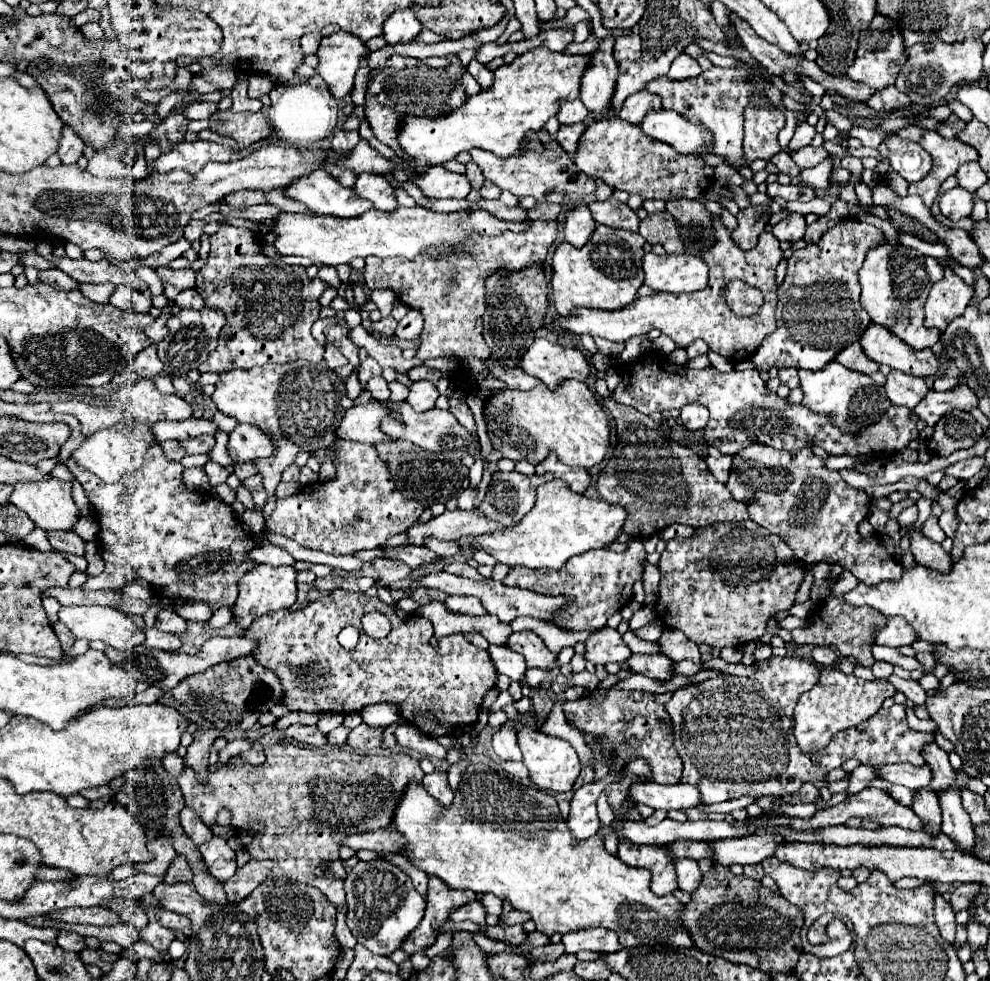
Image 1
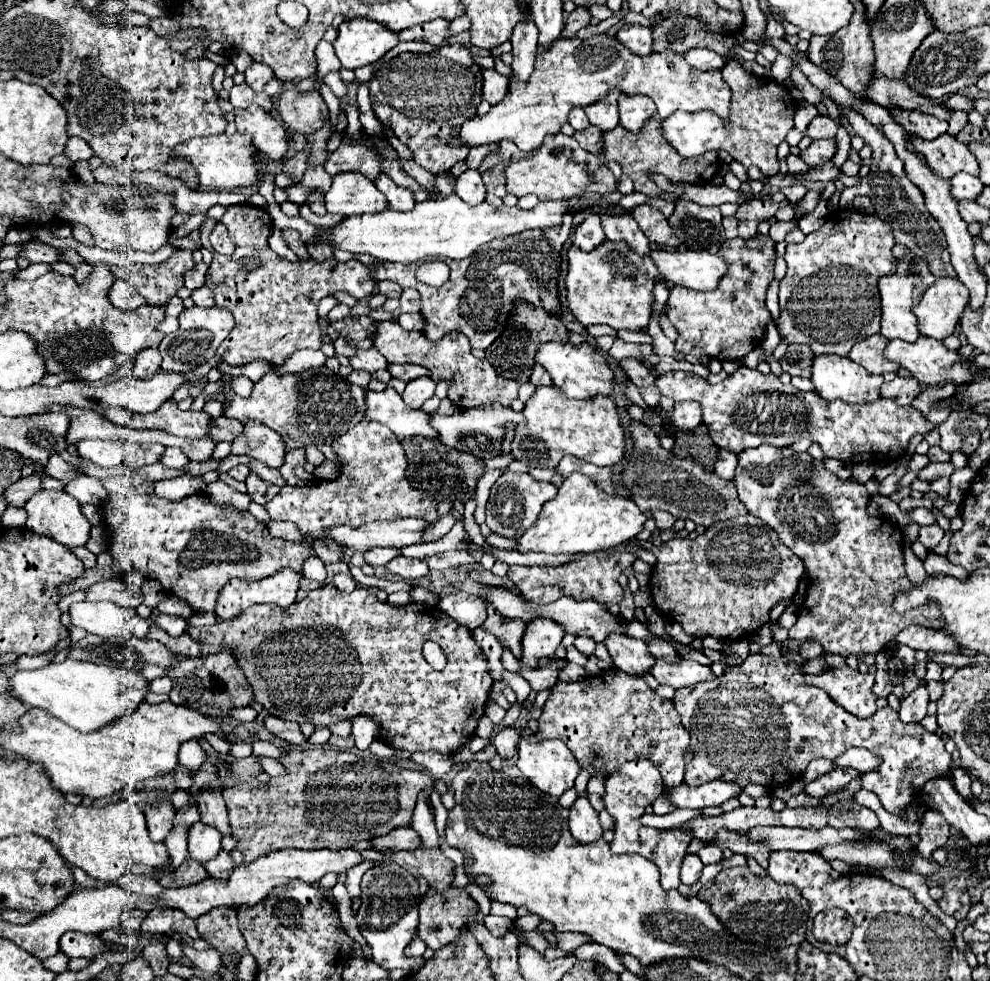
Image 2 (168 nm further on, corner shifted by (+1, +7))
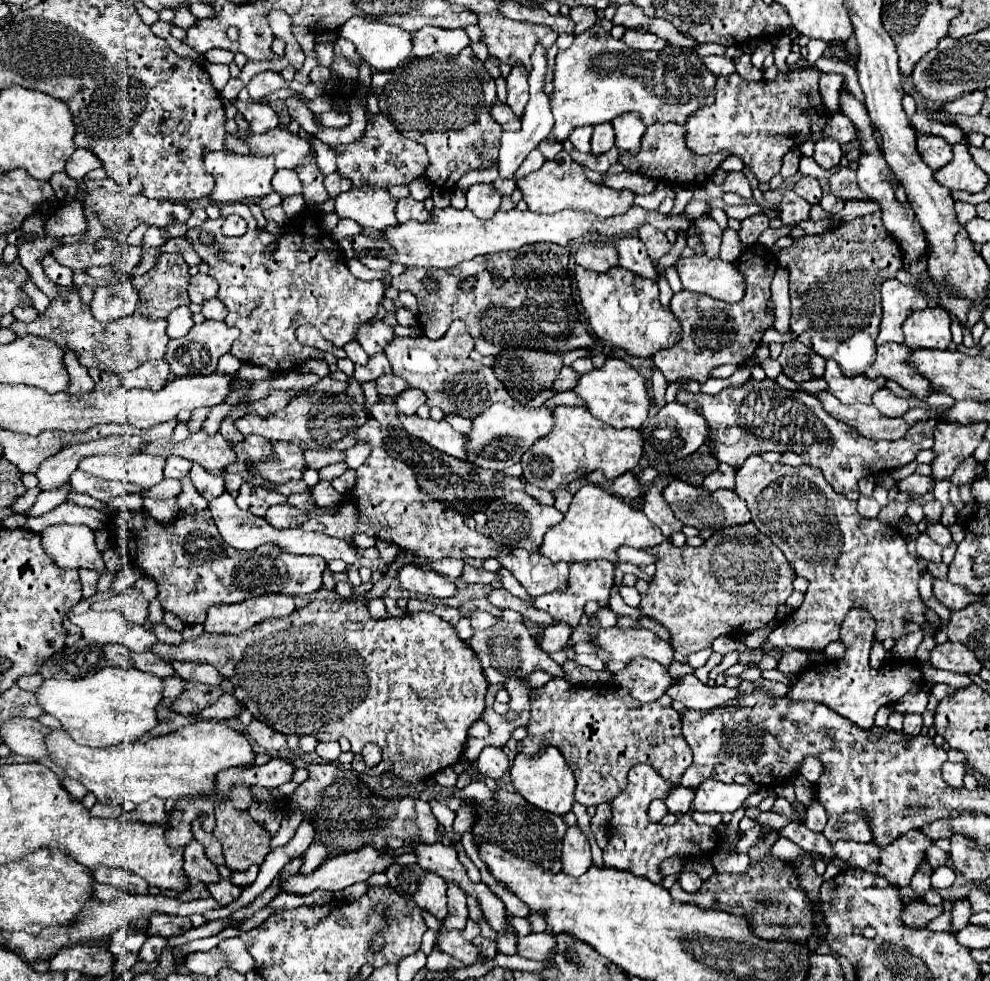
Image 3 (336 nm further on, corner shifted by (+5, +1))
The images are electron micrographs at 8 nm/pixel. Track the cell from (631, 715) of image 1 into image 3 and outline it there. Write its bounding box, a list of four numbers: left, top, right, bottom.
[516,677,692,807]

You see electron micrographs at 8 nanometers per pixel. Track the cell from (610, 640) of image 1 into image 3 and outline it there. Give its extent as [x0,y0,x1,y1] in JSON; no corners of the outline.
[612,657,674,703]

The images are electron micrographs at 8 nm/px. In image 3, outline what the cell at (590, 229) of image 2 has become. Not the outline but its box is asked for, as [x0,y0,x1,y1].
[576,245,618,271]

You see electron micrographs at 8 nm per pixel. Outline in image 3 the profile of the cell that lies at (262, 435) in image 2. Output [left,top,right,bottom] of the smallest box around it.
[252,443,306,483]

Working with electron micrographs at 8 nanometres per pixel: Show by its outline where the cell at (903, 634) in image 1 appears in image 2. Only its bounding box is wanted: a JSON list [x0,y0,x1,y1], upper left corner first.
[894,625,958,653]

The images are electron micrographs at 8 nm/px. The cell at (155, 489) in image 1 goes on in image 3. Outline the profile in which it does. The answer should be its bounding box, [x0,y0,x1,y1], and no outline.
[112,509,326,625]

